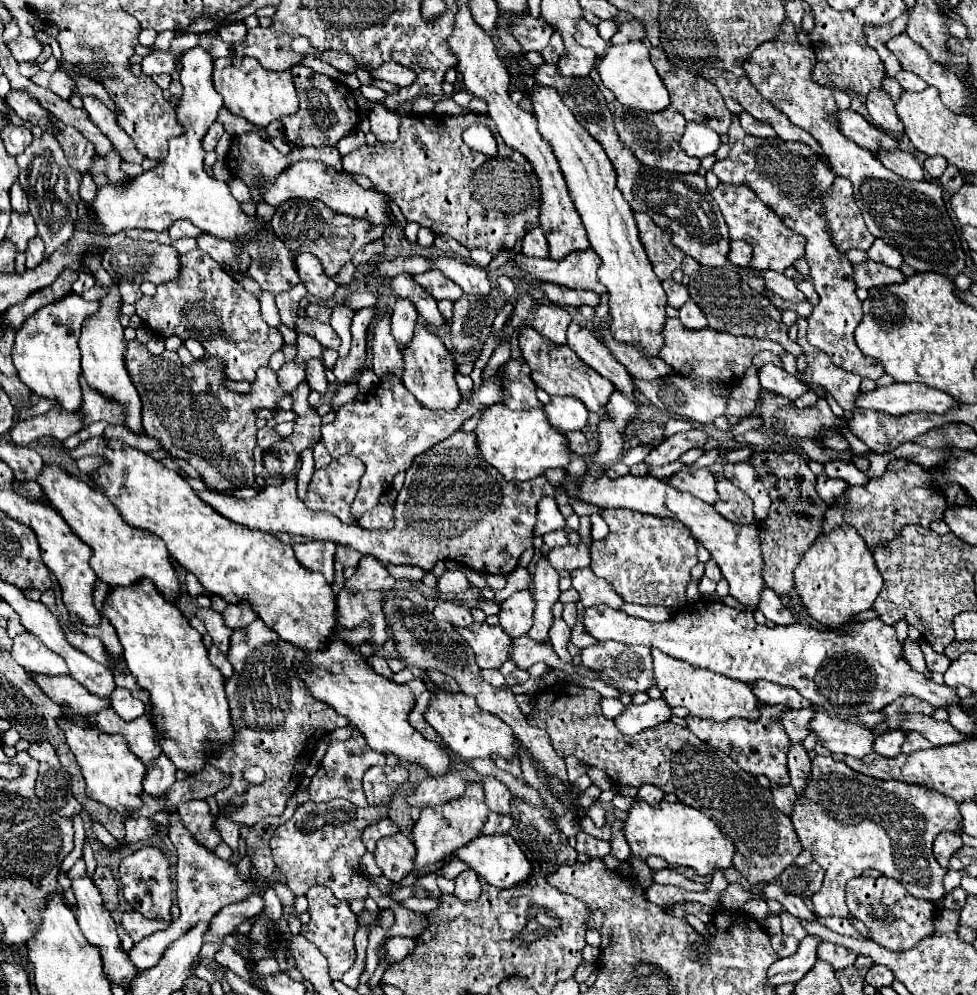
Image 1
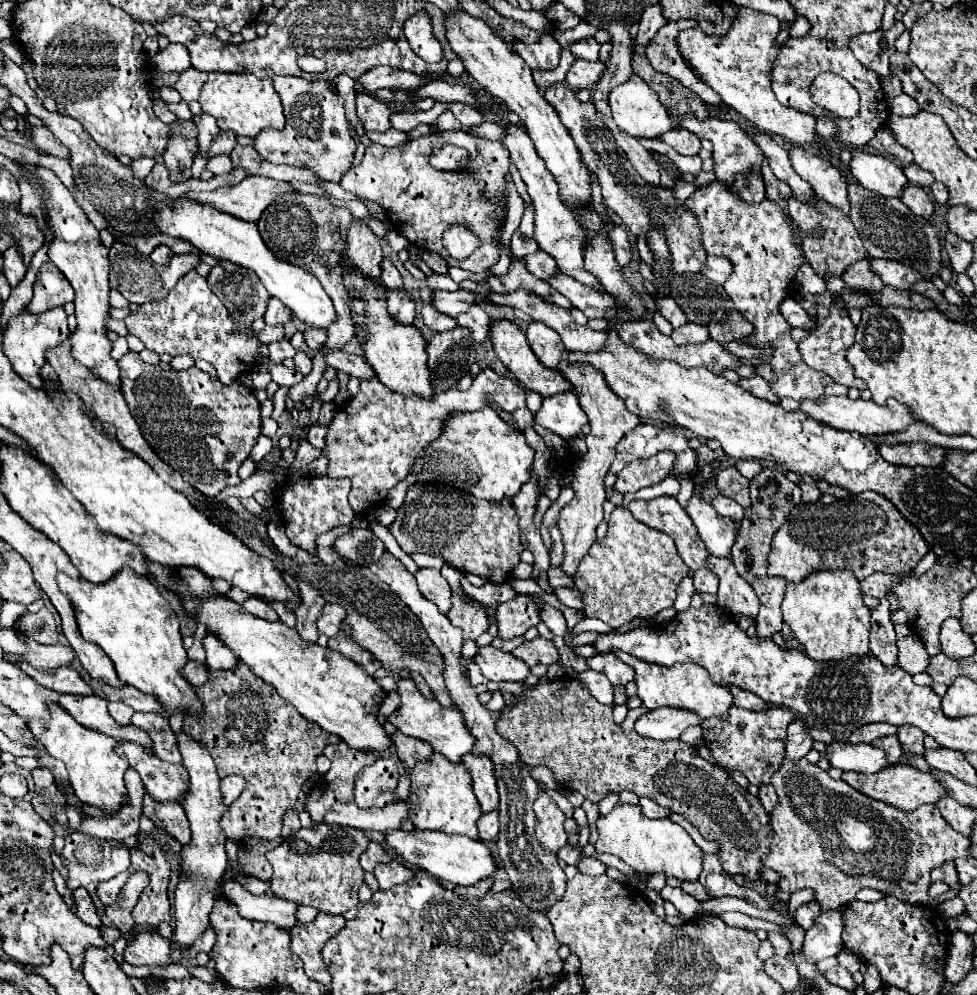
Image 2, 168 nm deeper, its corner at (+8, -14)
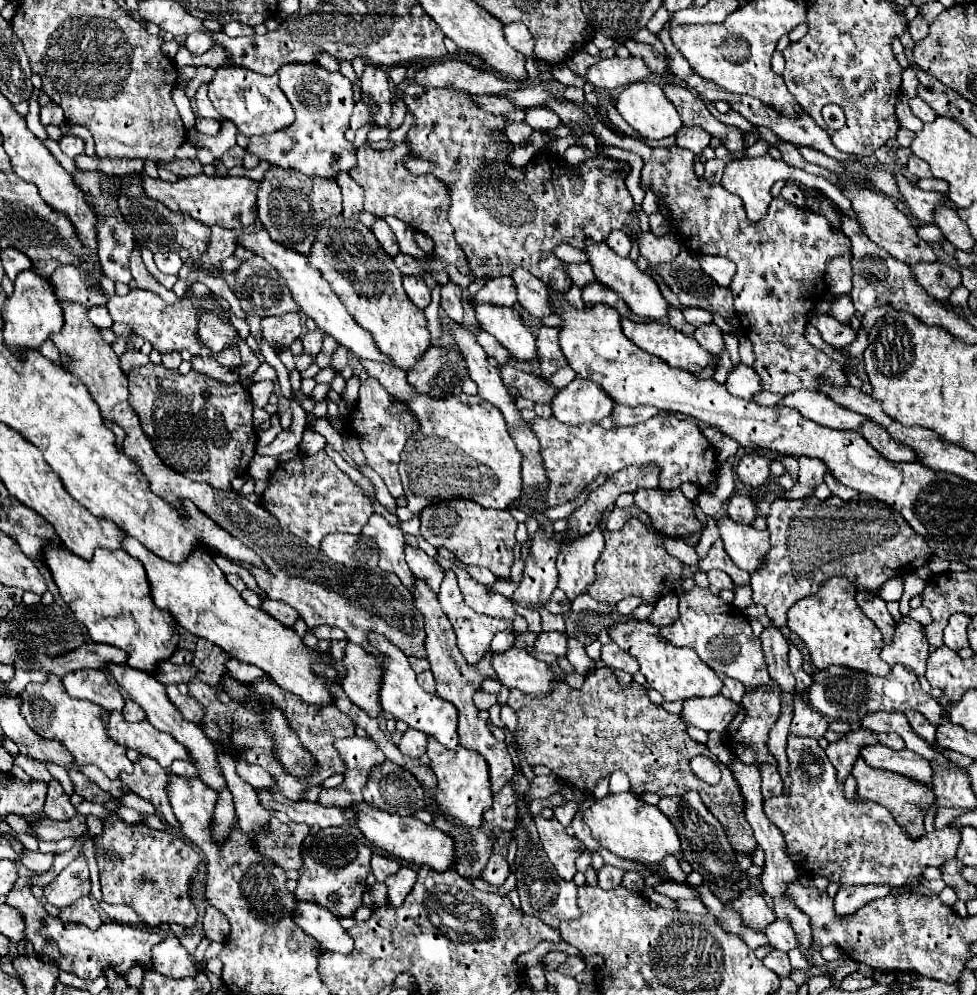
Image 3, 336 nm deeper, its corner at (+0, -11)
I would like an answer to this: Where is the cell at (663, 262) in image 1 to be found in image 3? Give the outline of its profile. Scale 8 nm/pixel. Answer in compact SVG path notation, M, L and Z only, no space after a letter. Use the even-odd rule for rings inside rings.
M615 230L615 232L611 232L609 238L605 240L605 244L607 244L611 250L615 250L619 256L623 256L623 258L629 256L631 240L629 240L629 236L627 236L623 230Z

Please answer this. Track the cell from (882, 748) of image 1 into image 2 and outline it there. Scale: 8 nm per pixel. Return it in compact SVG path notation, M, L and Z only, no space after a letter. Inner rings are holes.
M889 735L889 737L881 737L881 739L875 739L873 741L873 747L879 747L885 751L887 759L891 759L891 765L899 759L901 755L901 745L899 745L899 739L897 735Z

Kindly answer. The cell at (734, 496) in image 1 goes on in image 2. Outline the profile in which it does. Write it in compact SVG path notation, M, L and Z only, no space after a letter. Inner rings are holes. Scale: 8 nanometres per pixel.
M717 495L711 505L715 507L715 511L717 511L719 515L729 517L729 519L733 519L735 523L741 523L741 521L743 521L743 513L745 513L745 511L743 511L743 507L739 507L739 503L735 503L733 499L723 497L723 495Z

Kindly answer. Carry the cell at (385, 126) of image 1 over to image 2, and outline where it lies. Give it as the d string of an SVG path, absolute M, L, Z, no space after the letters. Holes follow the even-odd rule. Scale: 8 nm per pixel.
M361 91L357 93L357 115L363 121L367 133L369 131L385 133L391 129L391 121L389 121L391 111L369 93L361 93Z

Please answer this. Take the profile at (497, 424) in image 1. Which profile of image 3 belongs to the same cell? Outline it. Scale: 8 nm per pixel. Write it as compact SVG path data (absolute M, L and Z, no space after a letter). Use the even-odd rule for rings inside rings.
M361 360L365 372L381 382L381 386L387 388L391 396L397 396L405 400L411 406L411 412L417 418L419 430L409 436L405 450L401 452L401 462L399 462L399 476L403 482L405 498L407 498L407 508L413 514L419 514L427 504L437 504L439 500L451 500L451 498L465 498L481 504L483 508L495 508L495 510L509 510L511 502L521 496L523 484L521 484L521 452L515 448L515 442L511 440L505 418L503 414L487 400L483 400L479 394L477 396L449 396L449 398L429 398L423 394L413 392L413 388L407 384L405 372L401 368L391 368L381 362L371 362L371 360Z

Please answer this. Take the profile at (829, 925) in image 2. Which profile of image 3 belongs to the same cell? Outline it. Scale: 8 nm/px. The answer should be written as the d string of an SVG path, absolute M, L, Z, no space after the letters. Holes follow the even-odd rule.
M853 884L853 886L841 886L835 896L835 912L839 916L849 916L857 912L863 904L885 898L891 892L889 884Z

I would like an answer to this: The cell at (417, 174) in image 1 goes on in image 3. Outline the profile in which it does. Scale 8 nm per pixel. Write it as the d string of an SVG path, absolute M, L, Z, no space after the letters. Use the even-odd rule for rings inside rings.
M405 142L395 148L389 148L389 150L373 150L365 144L357 150L357 166L351 168L349 174L365 190L363 210L371 212L375 216L381 216L381 218L395 216L395 218L403 220L407 226L411 226L415 232L423 232L423 234L431 236L435 242L431 260L427 262L431 272L441 272L441 270L445 270L447 264L461 268L463 264L467 264L467 258L463 256L463 252L449 252L447 210L451 206L451 198L449 198L447 186L441 184L441 180L437 180L431 174L423 174L423 176L411 174L403 164L403 160L407 156L411 156L411 152Z

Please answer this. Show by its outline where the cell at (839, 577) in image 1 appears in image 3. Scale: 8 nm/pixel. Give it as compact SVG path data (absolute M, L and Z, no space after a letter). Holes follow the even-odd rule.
M831 578L821 590L813 596L799 600L787 612L787 626L795 632L805 646L809 648L811 662L817 670L825 670L829 666L845 666L851 670L859 670L873 676L889 676L891 666L879 658L883 638L879 628L869 620L855 602L857 588L847 582L847 578Z

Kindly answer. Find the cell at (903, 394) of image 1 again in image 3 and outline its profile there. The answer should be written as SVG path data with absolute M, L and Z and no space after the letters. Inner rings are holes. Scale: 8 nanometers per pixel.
M799 390L785 394L779 400L779 406L789 406L799 410L799 414L807 420L813 420L817 424L823 424L827 428L837 430L857 430L867 418L835 404L829 396L817 390Z

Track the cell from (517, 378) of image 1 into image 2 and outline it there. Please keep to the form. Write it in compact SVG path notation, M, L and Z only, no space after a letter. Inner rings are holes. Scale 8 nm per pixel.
M515 411L513 413L513 419L515 419L515 423L517 423L517 427L521 429L521 431L525 431L525 427L533 427L535 425L535 419L533 419L533 413L519 413L519 411Z

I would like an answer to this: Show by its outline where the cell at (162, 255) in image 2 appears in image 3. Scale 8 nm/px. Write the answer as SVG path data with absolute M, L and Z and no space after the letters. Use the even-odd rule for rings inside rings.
M157 252L155 256L155 264L163 274L177 274L183 266L183 260L179 258L177 252Z

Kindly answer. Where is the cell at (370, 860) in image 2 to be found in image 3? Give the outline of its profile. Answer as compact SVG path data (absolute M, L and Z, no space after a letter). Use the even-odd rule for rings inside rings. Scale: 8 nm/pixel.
M373 854L371 858L371 870L377 878L377 882L385 882L389 876L393 876L399 870L399 862L381 854Z

